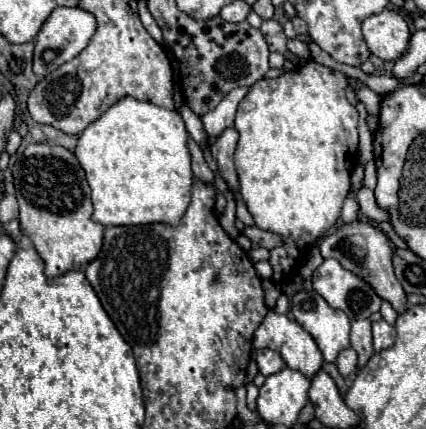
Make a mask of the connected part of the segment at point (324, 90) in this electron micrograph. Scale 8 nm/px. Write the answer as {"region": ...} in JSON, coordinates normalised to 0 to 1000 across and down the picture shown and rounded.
{"region":[[[723,138],[709,161],[685,161],[648,184],[601,189],[559,245],[549,296],[563,324],[549,385],[563,422],[563,455],[601,529],[662,552],[662,571],[634,585],[634,618],[643,627],[638,655],[653,664],[695,646],[723,585],[793,515],[803,473],[822,445],[822,394],[840,366],[840,259],[808,221],[812,198],[817,179],[803,166]]]}

